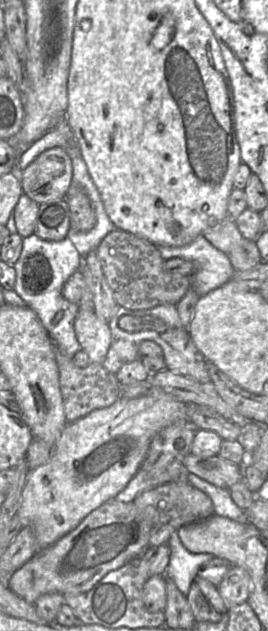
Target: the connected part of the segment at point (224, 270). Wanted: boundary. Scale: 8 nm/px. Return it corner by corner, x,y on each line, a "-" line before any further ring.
203,235
180,247
157,246
164,261
182,258
195,266
190,289
200,297
230,281
235,273
228,256
215,248

